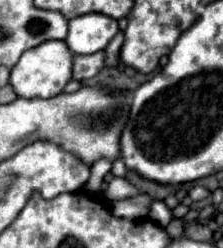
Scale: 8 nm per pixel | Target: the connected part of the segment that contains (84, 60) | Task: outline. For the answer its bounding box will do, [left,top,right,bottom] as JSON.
[73,50,105,80]

